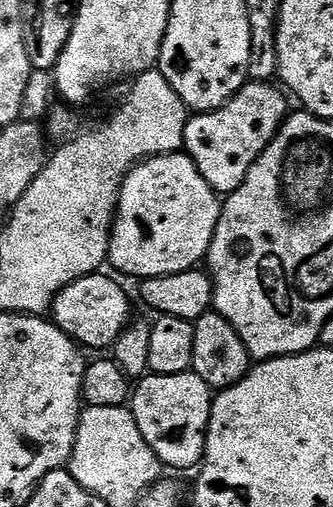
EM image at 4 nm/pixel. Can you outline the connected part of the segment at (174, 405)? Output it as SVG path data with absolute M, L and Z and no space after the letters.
M194 372L145 375L130 393L130 408L142 437L168 469L195 470L204 459L214 391Z

